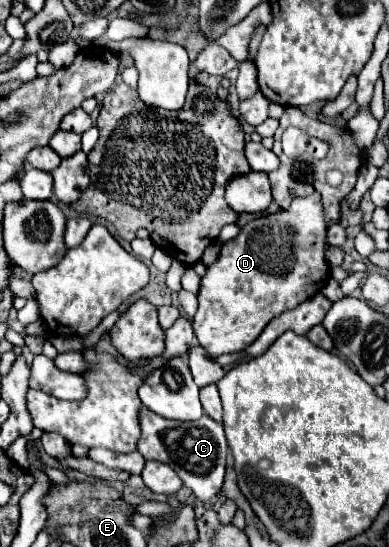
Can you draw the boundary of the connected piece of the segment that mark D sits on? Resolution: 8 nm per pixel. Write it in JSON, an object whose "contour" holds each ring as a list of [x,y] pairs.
{"contour":[[[311,194],[305,198],[295,198],[287,212],[279,210],[249,222],[241,228],[241,234],[235,240],[223,244],[217,262],[207,266],[207,274],[201,278],[199,310],[193,318],[199,346],[203,346],[211,358],[245,350],[275,316],[295,308],[309,296],[315,296],[329,280],[329,266],[325,262],[325,232],[327,228],[321,200],[319,196]]]}

